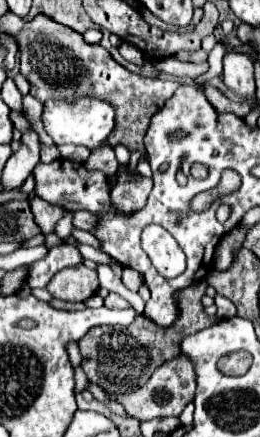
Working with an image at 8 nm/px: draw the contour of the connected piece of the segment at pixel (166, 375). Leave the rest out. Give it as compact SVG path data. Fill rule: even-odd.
M180 355L168 363L164 363L148 381L148 385L144 385L142 389L130 393L130 395L122 395L122 397L112 397L116 401L120 401L126 411L140 419L140 421L148 421L154 417L178 417L184 407L194 399L194 391L196 391L196 373L194 367L190 363L190 359L186 355Z

